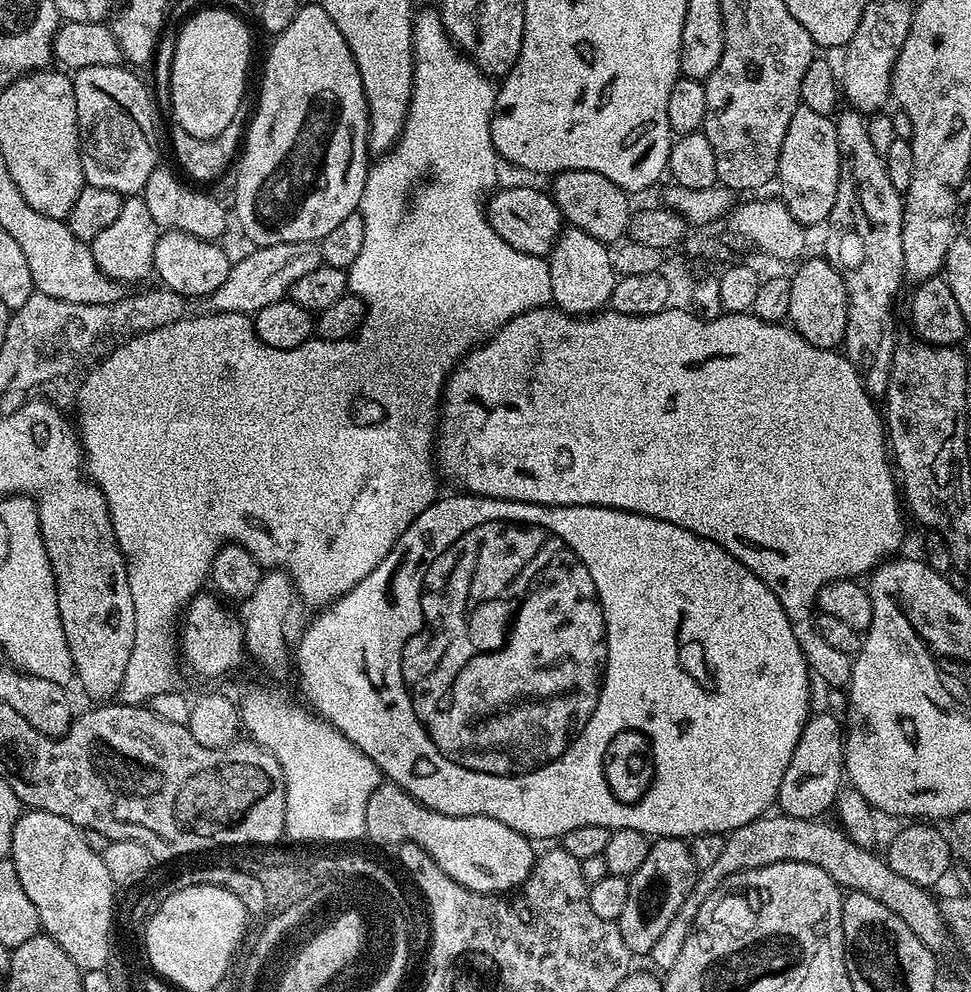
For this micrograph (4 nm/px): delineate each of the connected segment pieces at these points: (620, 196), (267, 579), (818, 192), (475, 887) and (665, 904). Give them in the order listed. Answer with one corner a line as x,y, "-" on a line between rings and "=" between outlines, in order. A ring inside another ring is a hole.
570,170
554,177
553,200
558,205
561,217
571,226
582,229
591,237
607,244
623,239
628,231
632,213
629,195
610,178
597,171
=
283,569
265,571
250,598
241,601
238,609
243,626
244,645
247,655
268,670
278,670
290,656
290,646
286,644
286,620
290,608
296,602
295,584
=
803,106
794,110
790,126
786,126
786,138
782,138
782,150
778,162
779,199
788,205
790,214
803,226
823,225
830,210
834,210
834,198
838,198
838,134
832,116
817,114
=
382,782
370,794
364,830
367,839
376,844
417,844
454,882
472,892
508,894
519,889
531,874
538,855
529,837
510,830
510,826
494,818
436,812
391,782
=
661,836
652,840
650,854
646,854
642,866
638,866
633,876
628,877
630,895
626,897
626,907
622,909
618,921
622,939
633,957
647,957
651,953
654,942
658,942
666,926
670,926
674,914
678,914
682,902
686,902
686,894
690,894
697,875
694,858
683,839

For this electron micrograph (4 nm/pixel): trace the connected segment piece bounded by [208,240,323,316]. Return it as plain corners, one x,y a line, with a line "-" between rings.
313,240
275,243
272,246
258,246
251,250
252,252
244,258
233,263
225,281
208,298
213,311
255,315
263,306
285,299
294,282
303,275
310,274
323,263
320,245

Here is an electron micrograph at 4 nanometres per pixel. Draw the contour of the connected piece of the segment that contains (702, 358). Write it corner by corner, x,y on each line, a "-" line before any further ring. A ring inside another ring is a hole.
555,306
535,308
529,312
518,314
506,326
496,331
491,340
475,347
471,352
460,360
452,370
452,375
447,377
442,403
440,406
440,419
438,421
438,435
434,445
434,464
441,477
449,476
457,484
459,491
473,496
489,496
492,500
513,500
523,504
542,504
550,508
617,508
623,512
637,512
650,518
658,518
670,522
674,526
682,526
682,530
690,530
718,546
722,546
742,566
746,566
754,573
761,582
778,598
782,610
790,618
790,626
793,628
796,622
806,620
811,612
817,611
816,596
821,588
825,588
835,580
850,580
864,578
871,573
873,568
884,563
885,560
895,557
904,540
904,516
902,511
902,496
898,491
898,480
894,475
894,464
890,459
890,448
886,443
886,425
882,419
881,409
877,401
868,395
862,386
854,366
848,357
839,351
830,348
819,348
810,342
806,342
791,327
783,323
771,324
758,319
751,312
725,312
724,315
713,320
703,320
695,311
683,312
677,306
669,306
658,314
649,316
627,316
621,312
601,310
591,316
570,316
567,312
561,312

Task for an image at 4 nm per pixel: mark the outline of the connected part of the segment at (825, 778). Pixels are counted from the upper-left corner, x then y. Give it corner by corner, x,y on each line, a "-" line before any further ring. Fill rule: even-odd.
826,710
809,715
799,735
798,746
790,758
790,766
786,766
786,774
782,774
776,795
779,811
783,815
814,820
823,817
824,811
827,808
829,811
835,805
836,797
840,795
846,780
843,737
841,719

